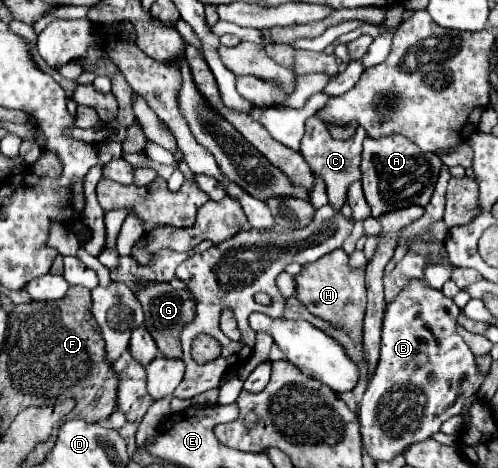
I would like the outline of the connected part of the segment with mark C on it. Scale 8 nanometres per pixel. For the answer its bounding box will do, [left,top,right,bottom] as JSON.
[301,116,365,208]

